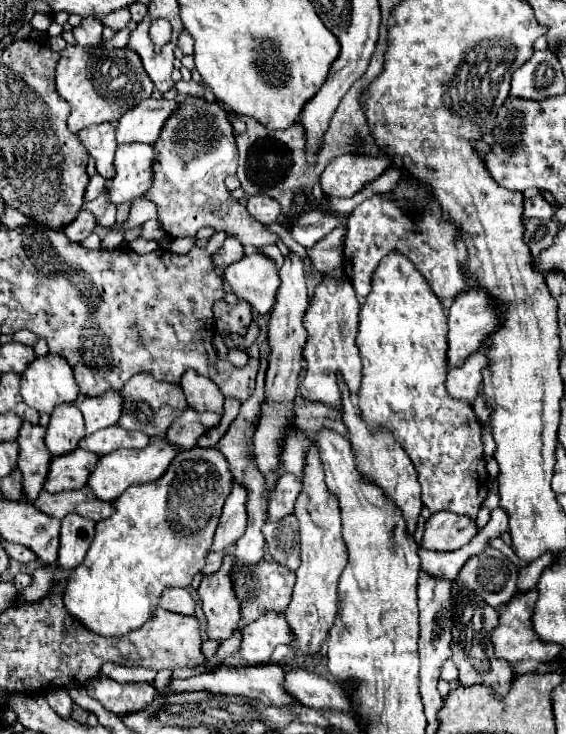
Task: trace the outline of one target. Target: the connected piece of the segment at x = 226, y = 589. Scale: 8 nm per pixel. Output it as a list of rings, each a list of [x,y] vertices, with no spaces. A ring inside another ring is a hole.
[[[227,556],[223,566],[215,574],[205,576],[197,590],[207,616],[209,636],[221,642],[233,634],[241,620],[241,608],[237,604],[237,596],[233,596],[233,580],[229,576],[233,564],[235,560]]]

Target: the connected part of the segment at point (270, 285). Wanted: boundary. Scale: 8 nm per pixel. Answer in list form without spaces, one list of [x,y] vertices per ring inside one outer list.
[[[263,254],[243,256],[239,262],[225,268],[225,280],[239,300],[245,300],[259,314],[271,312],[279,288],[279,274],[273,260]]]

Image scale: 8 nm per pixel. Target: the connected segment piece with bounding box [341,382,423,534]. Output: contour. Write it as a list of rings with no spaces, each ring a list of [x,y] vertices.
[[[341,382],[341,394],[343,394],[343,422],[349,426],[349,440],[353,446],[355,460],[357,460],[357,472],[361,476],[367,476],[367,480],[373,480],[373,484],[377,484],[379,488],[385,488],[385,492],[389,492],[389,498],[393,500],[393,504],[397,504],[401,508],[401,514],[407,524],[407,532],[413,534],[417,528],[421,508],[423,508],[421,488],[417,482],[417,470],[415,470],[413,462],[409,460],[405,450],[393,440],[393,436],[387,430],[371,434],[371,430],[365,426],[365,422],[357,414],[355,406],[351,402],[349,390],[343,382]]]

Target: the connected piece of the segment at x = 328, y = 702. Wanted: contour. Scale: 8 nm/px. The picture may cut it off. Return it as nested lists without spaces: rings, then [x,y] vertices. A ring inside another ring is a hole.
[[[291,668],[285,674],[285,688],[309,708],[333,708],[349,712],[349,700],[345,700],[345,690],[305,668]]]

